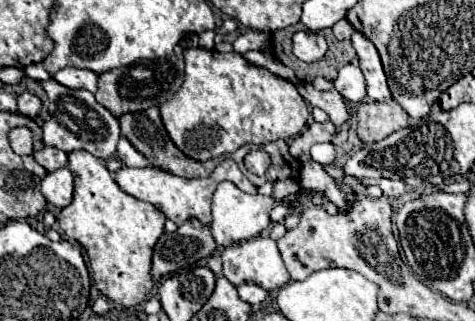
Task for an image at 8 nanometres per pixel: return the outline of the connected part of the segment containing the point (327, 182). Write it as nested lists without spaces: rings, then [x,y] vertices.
[[[308,161],[302,165],[302,177],[300,177],[300,185],[310,189],[310,191],[318,191],[318,193],[324,193],[336,207],[344,207],[348,205],[346,201],[346,193],[342,193],[334,179],[322,169],[320,163],[316,161]]]

